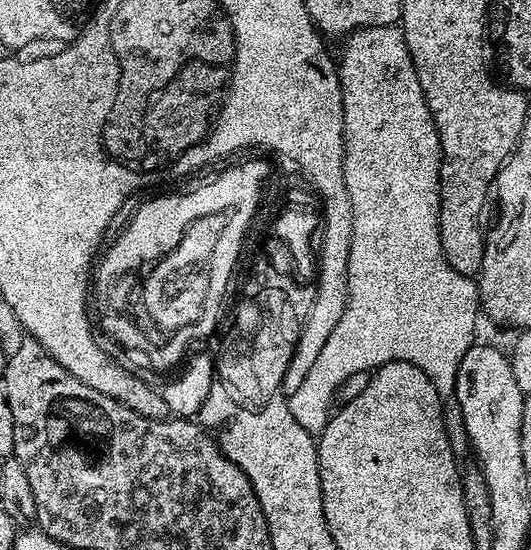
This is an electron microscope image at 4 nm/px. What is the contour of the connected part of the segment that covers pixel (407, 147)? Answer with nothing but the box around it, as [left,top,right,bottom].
[288,26,479,433]

